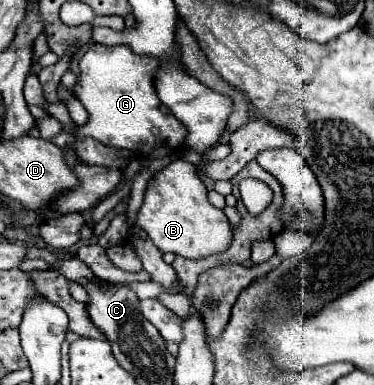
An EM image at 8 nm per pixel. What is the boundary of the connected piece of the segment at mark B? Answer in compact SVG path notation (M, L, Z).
M172 161L164 173L156 173L156 179L148 183L144 205L138 211L136 225L142 227L154 245L164 253L182 255L186 259L204 259L216 253L224 253L232 241L232 229L222 209L216 209L208 197L206 187L198 177L198 171L188 161Z

